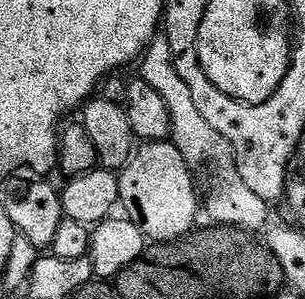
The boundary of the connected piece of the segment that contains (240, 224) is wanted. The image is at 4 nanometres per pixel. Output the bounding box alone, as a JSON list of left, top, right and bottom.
[138,34,269,230]

